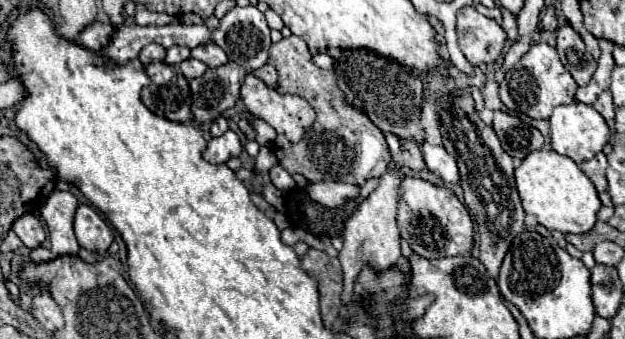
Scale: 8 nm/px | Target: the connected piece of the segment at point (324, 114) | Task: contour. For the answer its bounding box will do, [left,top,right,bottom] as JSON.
[268,36,392,186]

